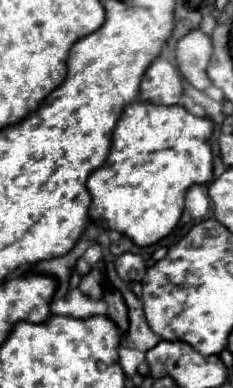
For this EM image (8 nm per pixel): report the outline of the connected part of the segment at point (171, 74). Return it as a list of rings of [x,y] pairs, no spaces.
[[[158,56],[142,76],[140,98],[154,104],[178,104],[182,96],[182,78],[178,70],[164,58]]]

